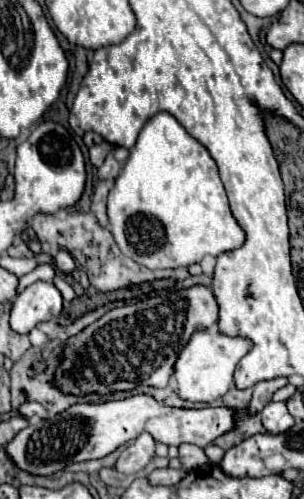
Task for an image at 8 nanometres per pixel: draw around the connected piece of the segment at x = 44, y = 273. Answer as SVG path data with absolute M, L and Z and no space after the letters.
M40 264L36 270L32 270L30 274L26 274L26 276L20 278L20 282L18 282L18 292L16 292L16 294L20 294L26 286L30 286L30 284L36 282L36 280L52 282L52 278L54 278L54 266L50 266L50 264Z

